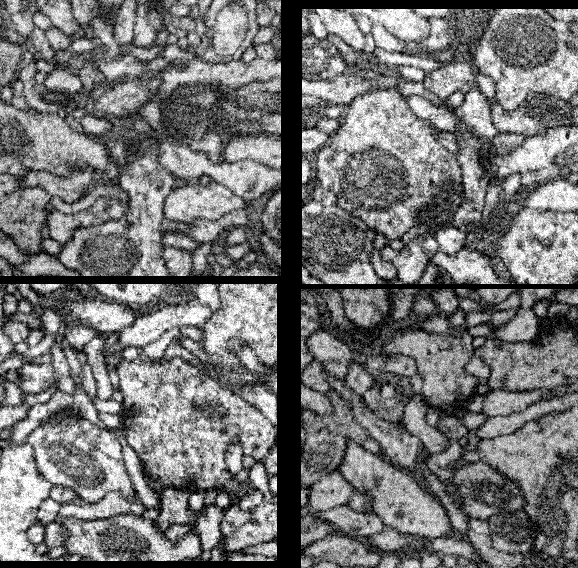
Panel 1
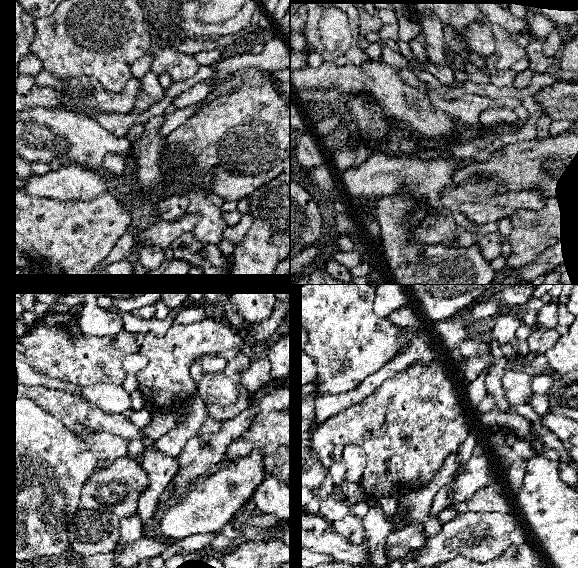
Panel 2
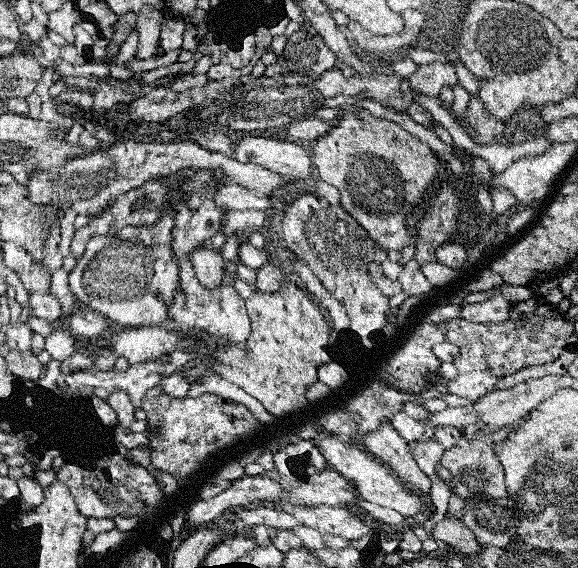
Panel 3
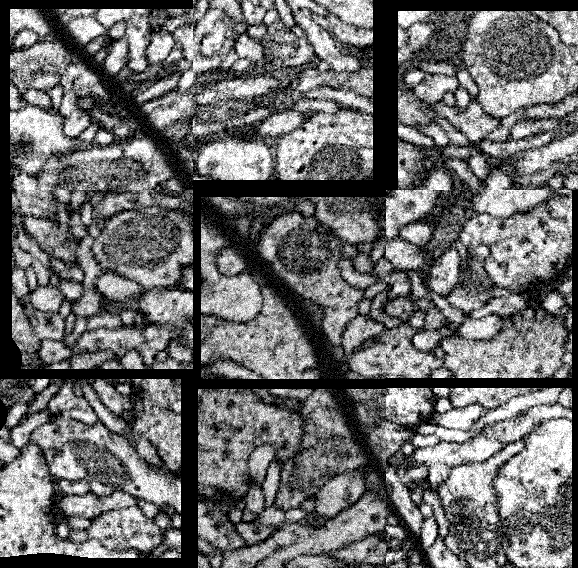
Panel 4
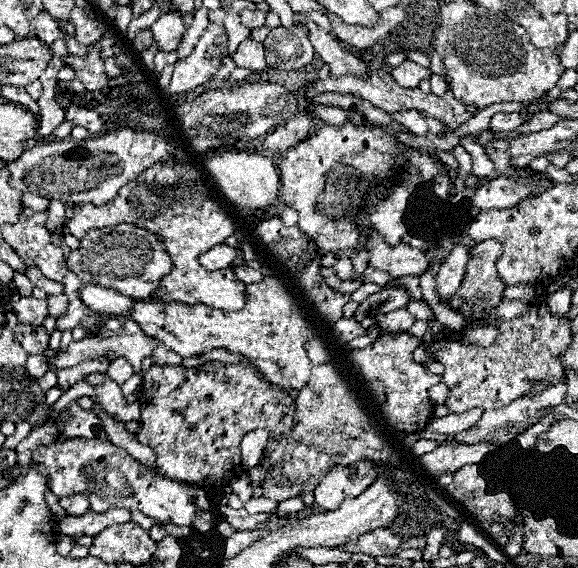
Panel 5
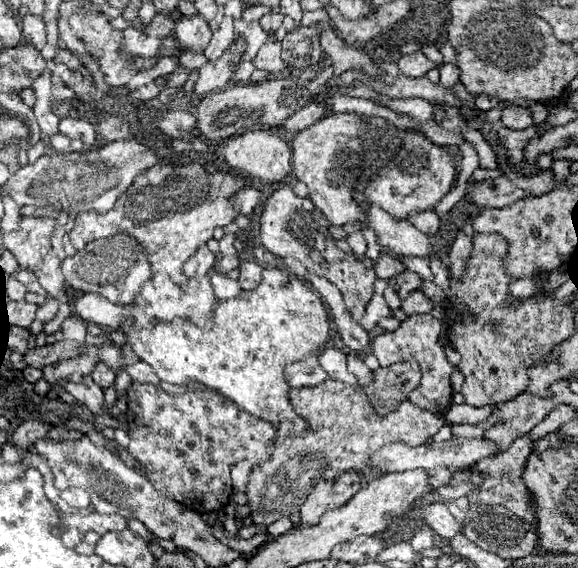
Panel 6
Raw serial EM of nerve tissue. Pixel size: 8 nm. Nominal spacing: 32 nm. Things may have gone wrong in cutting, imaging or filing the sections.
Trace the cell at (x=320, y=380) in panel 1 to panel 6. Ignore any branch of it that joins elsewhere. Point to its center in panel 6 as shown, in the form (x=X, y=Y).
(x=305, y=373)

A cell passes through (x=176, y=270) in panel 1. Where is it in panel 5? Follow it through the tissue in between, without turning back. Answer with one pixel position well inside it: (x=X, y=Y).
(x=223, y=256)

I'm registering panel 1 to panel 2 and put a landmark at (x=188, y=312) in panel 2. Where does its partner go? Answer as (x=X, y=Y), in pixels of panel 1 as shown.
(x=429, y=320)

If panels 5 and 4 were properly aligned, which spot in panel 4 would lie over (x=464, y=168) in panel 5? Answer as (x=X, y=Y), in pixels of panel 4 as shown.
(x=478, y=182)

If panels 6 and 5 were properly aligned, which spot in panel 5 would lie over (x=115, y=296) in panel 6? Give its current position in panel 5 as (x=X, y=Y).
(x=130, y=289)

